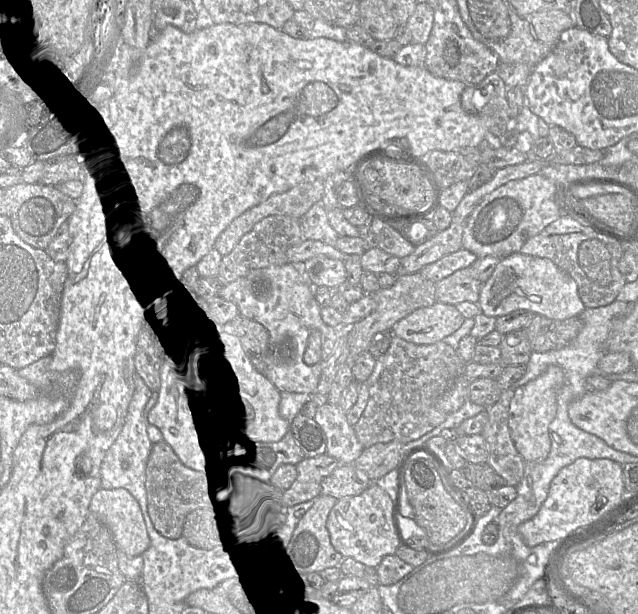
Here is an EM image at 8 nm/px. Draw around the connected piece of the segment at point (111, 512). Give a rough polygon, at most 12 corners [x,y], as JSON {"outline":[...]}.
{"outline":[[100,488],[89,509],[119,550],[146,552],[152,536],[126,488]]}

